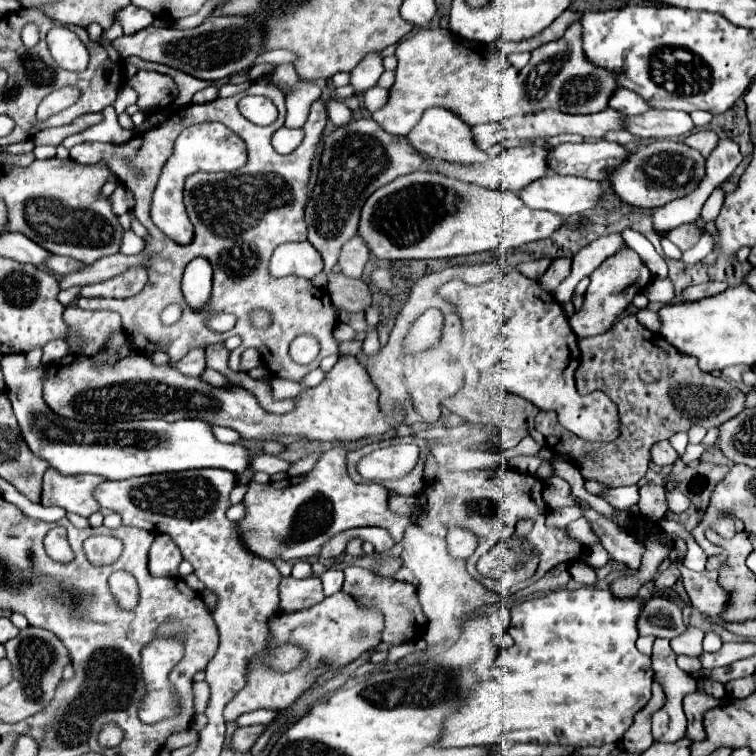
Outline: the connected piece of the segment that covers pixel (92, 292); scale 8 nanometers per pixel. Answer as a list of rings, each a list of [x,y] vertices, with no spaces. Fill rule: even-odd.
[[[130,268],[128,272],[104,280],[104,282],[96,282],[96,284],[88,284],[82,288],[82,296],[104,296],[104,298],[128,298],[138,294],[148,282],[148,272],[144,268]]]

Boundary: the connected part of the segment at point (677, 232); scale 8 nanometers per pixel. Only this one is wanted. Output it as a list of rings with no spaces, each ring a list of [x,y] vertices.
[[[690,222],[690,224],[682,224],[682,226],[674,228],[674,230],[670,230],[670,232],[666,234],[666,238],[684,252],[684,250],[692,248],[692,246],[698,242],[700,232],[698,232],[698,226],[696,226],[694,222]]]

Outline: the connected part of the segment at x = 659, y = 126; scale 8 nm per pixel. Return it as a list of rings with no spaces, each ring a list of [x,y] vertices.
[[[650,110],[640,116],[630,116],[626,122],[626,130],[646,140],[662,140],[690,134],[694,130],[694,122],[688,112]]]

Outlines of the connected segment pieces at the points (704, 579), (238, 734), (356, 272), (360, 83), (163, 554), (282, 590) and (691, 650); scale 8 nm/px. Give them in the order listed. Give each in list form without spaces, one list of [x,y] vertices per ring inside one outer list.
[[[680,566],[684,588],[690,596],[690,602],[700,612],[708,612],[712,618],[720,616],[724,608],[728,606],[730,592],[720,586],[718,572],[716,570],[704,570],[704,572],[692,572],[684,566]]]
[[[246,726],[246,728],[238,728],[234,732],[234,738],[232,738],[232,750],[236,750],[236,752],[248,752],[264,730],[266,730],[266,726]]]
[[[360,234],[352,236],[344,246],[342,246],[342,252],[340,252],[340,268],[346,276],[350,278],[360,278],[362,276],[362,270],[364,270],[364,264],[368,262],[370,258],[370,252],[368,252],[368,244],[364,244],[364,240],[360,238]]]
[[[370,54],[366,56],[352,72],[350,72],[350,86],[354,88],[356,96],[364,94],[368,88],[372,88],[378,78],[384,72],[384,66],[382,66],[382,56],[380,54]]]
[[[156,534],[150,548],[150,562],[148,562],[150,574],[176,578],[180,562],[182,562],[182,556],[178,546],[172,542],[172,538],[166,534]]]
[[[292,576],[282,578],[279,584],[280,603],[279,609],[282,612],[296,612],[312,608],[314,604],[324,600],[322,594],[322,582],[320,578],[304,578],[296,580]]]
[[[688,626],[688,630],[676,638],[670,640],[670,646],[676,654],[686,654],[686,656],[700,656],[702,654],[702,638],[704,632],[698,628]]]

